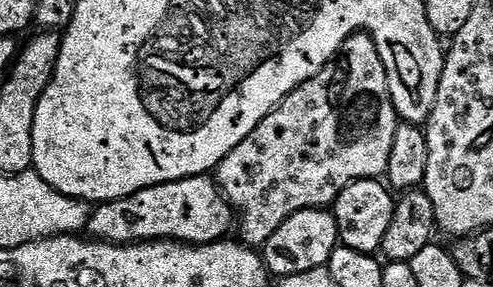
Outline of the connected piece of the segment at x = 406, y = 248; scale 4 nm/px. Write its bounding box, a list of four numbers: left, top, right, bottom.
[380,122,439,262]

